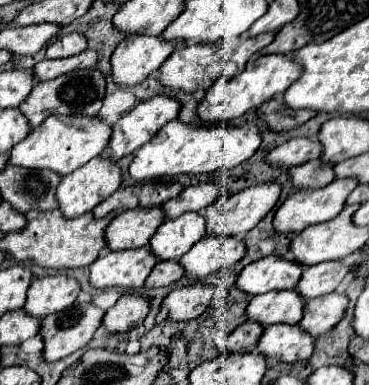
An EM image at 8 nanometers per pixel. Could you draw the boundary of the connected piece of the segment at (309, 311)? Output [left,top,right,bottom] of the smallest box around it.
[300,291,348,337]

